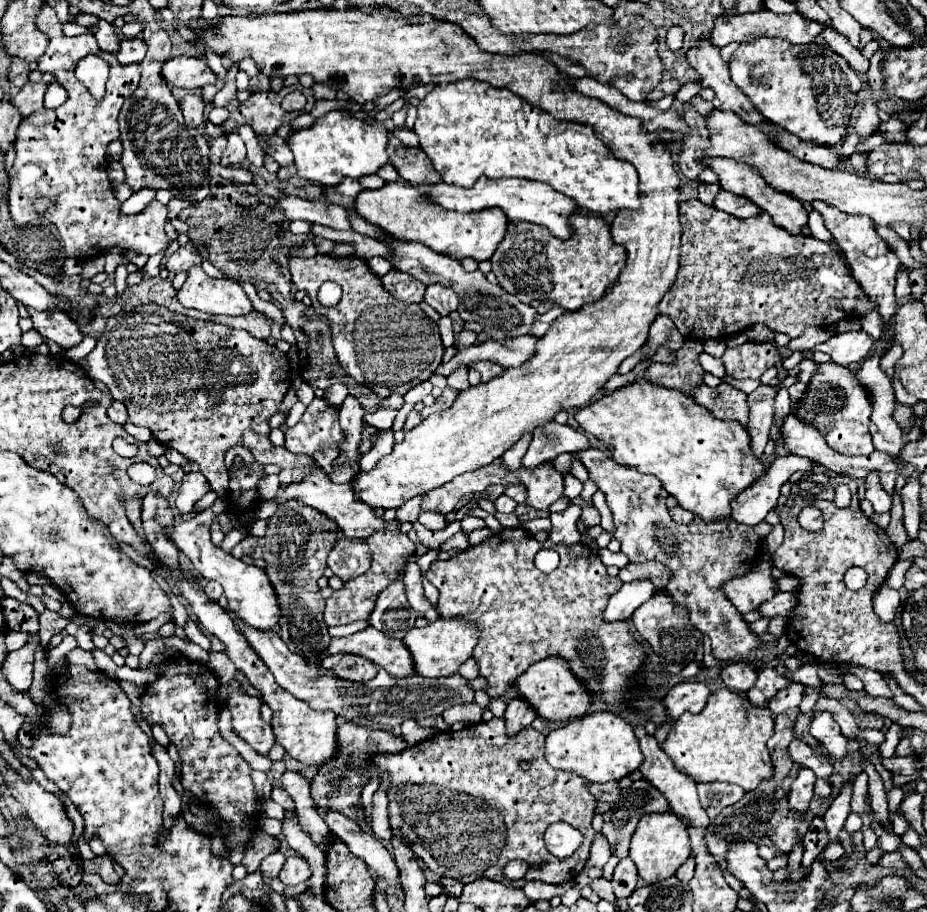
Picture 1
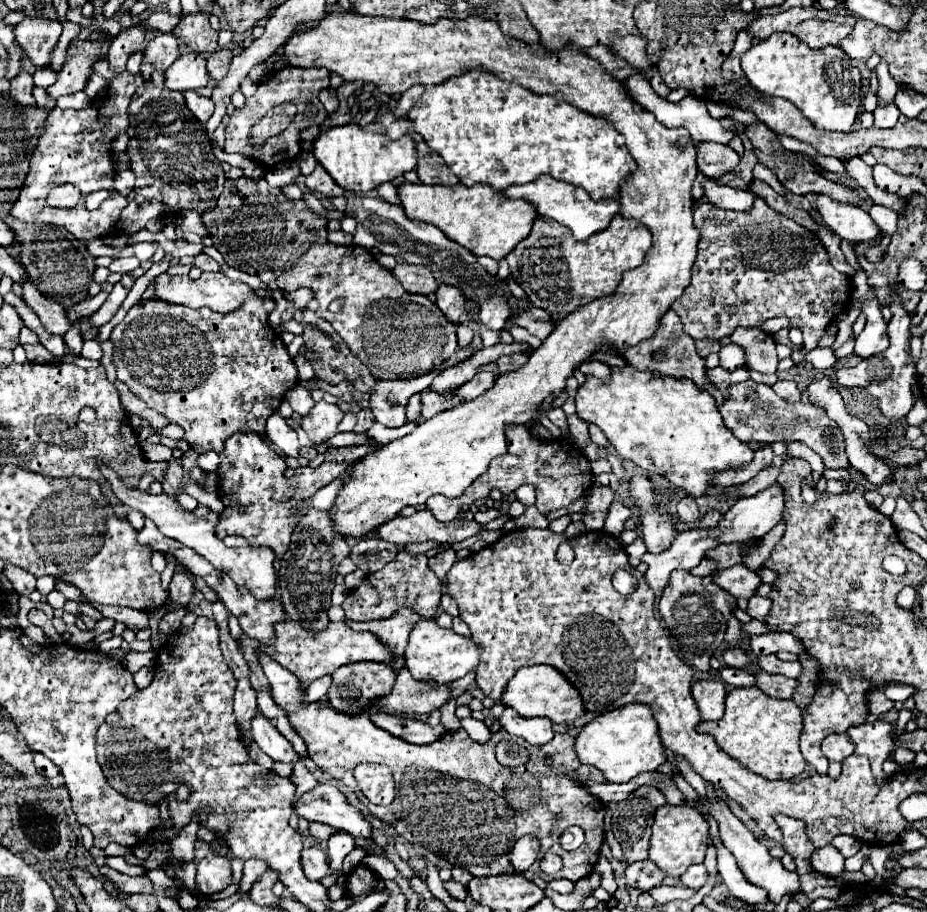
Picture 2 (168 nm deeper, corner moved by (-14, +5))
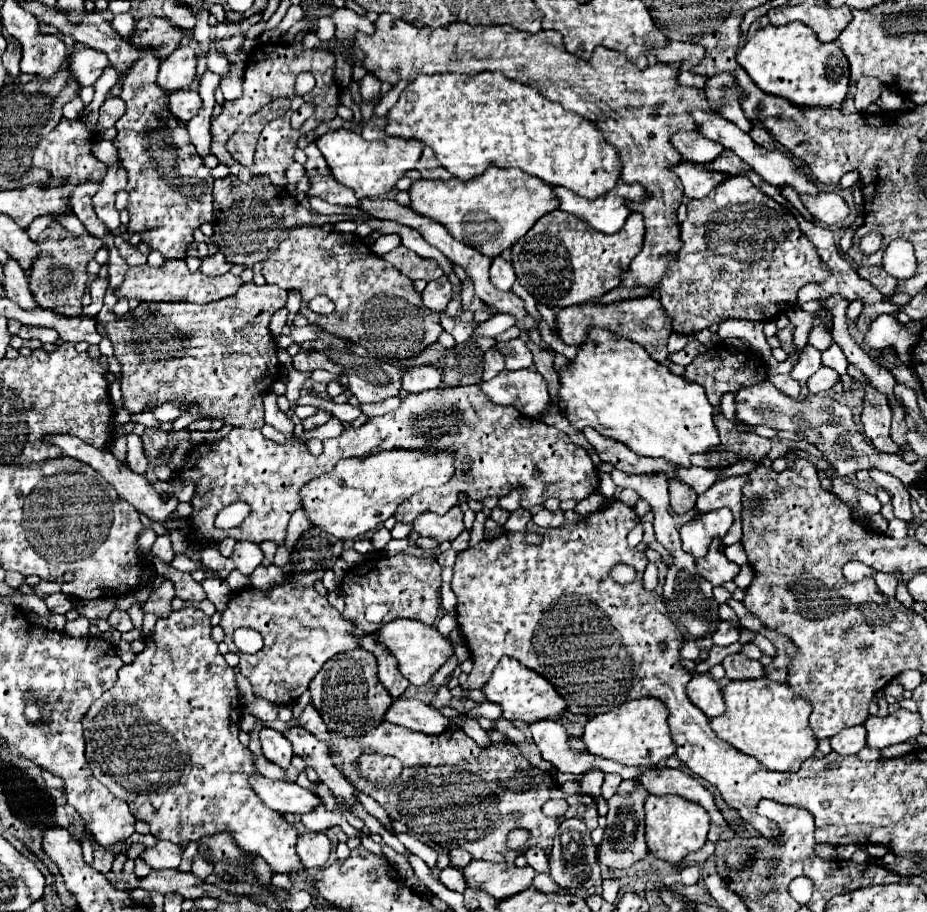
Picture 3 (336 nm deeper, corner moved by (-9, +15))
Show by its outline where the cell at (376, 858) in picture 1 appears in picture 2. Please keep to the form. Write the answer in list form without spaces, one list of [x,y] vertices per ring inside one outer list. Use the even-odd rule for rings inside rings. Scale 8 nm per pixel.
[[[331,784],[315,786],[311,792],[293,802],[293,808],[309,822],[323,822],[333,828],[347,830],[355,838],[371,840],[369,820]]]

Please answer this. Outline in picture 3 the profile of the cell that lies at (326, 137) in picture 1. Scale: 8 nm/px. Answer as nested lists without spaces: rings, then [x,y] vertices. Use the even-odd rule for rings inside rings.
[[[336,130],[318,138],[316,146],[328,162],[332,176],[344,186],[352,188],[356,198],[380,198],[390,192],[396,182],[408,172],[416,168],[416,162],[422,154],[422,142],[418,140],[400,140],[400,138],[382,138],[378,142],[366,142],[360,134],[352,130]]]

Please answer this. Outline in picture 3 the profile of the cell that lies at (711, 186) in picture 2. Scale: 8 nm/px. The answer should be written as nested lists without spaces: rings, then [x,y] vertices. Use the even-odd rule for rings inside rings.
[[[686,162],[676,164],[674,172],[678,174],[678,178],[682,182],[684,196],[688,196],[688,198],[708,196],[712,192],[712,188],[716,188],[722,180],[728,178],[728,176],[724,176],[720,172],[698,168],[696,164],[686,164]]]

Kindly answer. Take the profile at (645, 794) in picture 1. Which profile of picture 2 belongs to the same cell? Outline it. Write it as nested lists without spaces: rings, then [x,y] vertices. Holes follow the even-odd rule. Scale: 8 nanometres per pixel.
[[[639,786],[617,804],[613,812],[613,834],[629,862],[647,858],[653,814],[663,804],[667,800],[655,786]]]

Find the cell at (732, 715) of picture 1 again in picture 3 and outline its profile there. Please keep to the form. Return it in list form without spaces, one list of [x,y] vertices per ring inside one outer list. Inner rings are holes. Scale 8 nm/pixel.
[[[766,678],[732,680],[724,688],[724,700],[726,714],[710,720],[714,734],[736,750],[754,756],[768,770],[798,770],[816,752],[818,740],[808,726],[812,704],[794,694],[788,684]]]

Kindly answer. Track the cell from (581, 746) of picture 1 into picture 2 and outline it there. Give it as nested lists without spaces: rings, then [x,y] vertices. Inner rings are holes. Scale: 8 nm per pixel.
[[[629,704],[593,718],[577,734],[575,752],[583,764],[601,770],[609,782],[627,782],[641,772],[657,770],[667,760],[657,724],[645,704]]]

